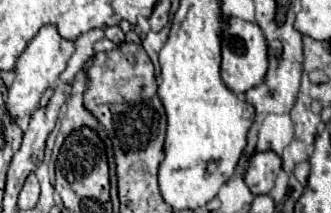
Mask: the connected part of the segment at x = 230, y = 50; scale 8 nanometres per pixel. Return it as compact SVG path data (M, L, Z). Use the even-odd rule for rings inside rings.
M228 17L228 27L222 31L222 81L236 95L260 85L268 73L268 43L256 23Z

